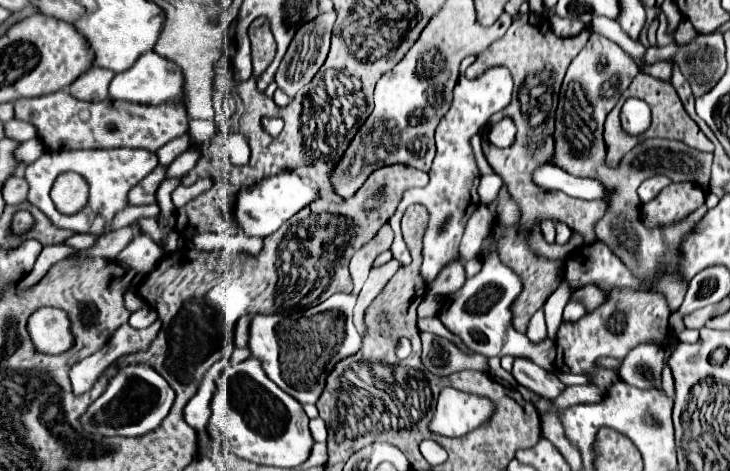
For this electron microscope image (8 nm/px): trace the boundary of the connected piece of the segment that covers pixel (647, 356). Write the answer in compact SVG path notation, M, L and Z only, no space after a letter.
M640 346L624 358L620 368L620 380L638 388L660 386L662 366L664 366L662 346Z

